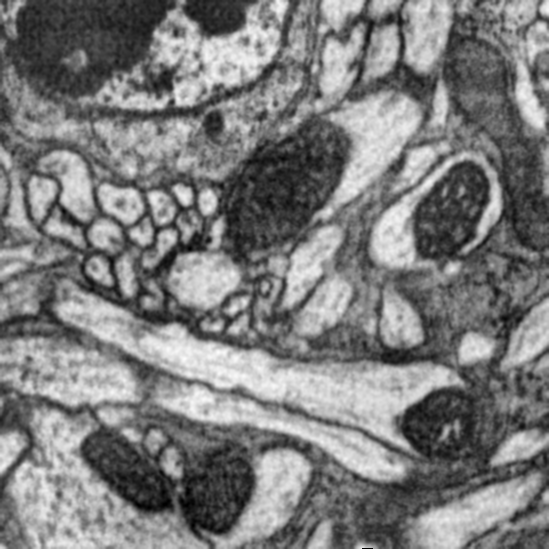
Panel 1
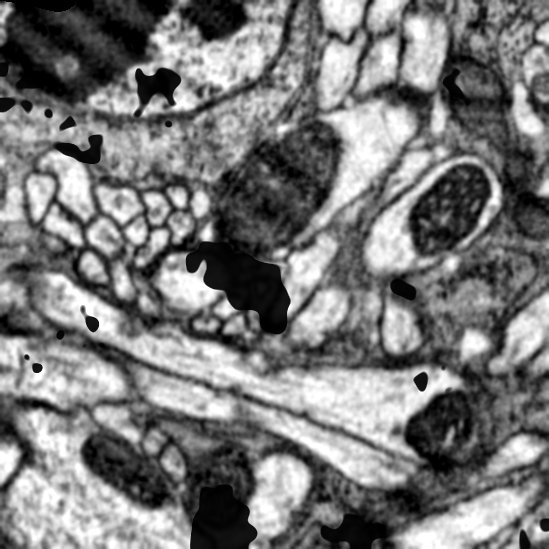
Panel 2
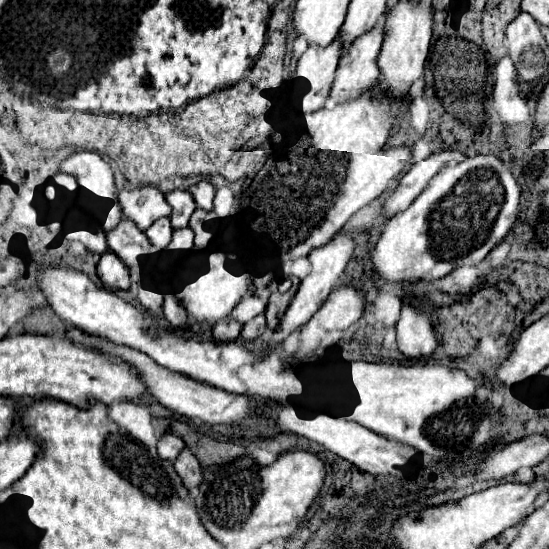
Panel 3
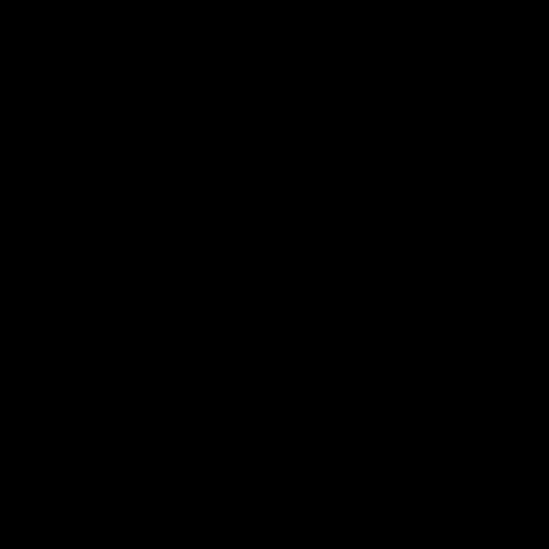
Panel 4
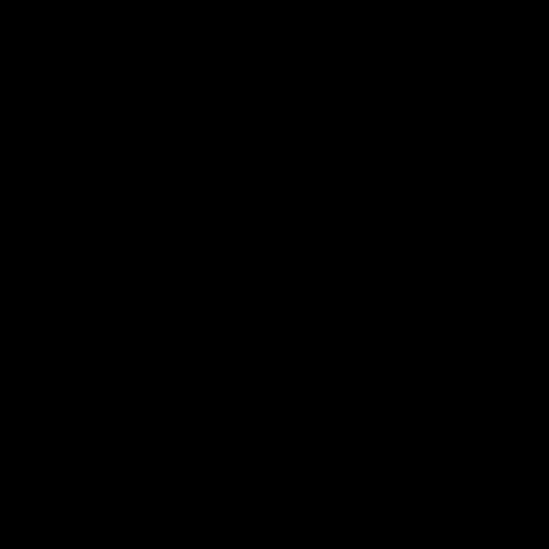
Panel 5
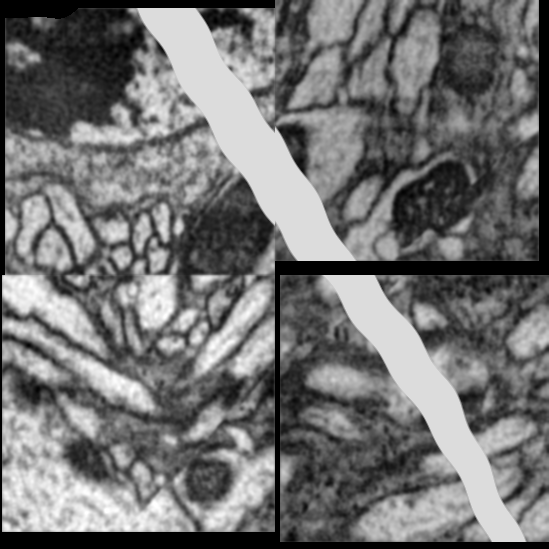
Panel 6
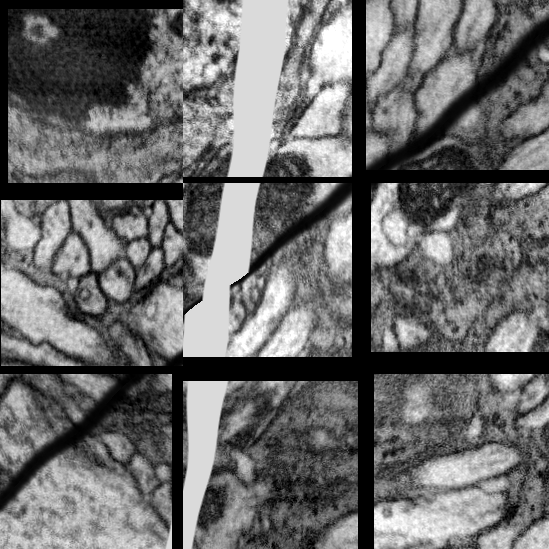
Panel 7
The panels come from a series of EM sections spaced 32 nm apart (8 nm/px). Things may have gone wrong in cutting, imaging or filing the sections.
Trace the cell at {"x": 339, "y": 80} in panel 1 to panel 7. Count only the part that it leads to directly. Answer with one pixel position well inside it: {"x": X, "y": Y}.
{"x": 322, "y": 118}

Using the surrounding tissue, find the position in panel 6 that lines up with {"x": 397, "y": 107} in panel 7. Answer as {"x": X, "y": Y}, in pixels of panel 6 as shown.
{"x": 371, "y": 81}

